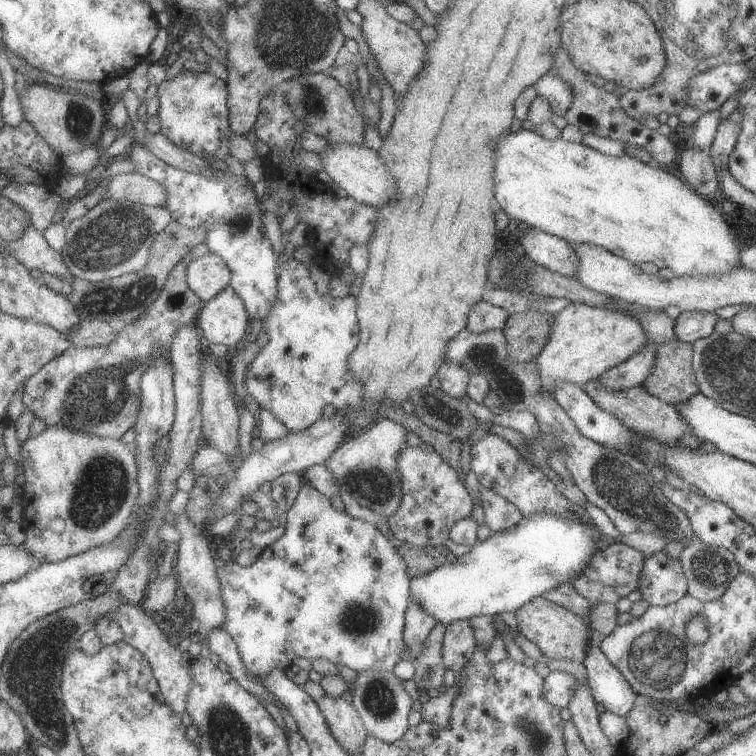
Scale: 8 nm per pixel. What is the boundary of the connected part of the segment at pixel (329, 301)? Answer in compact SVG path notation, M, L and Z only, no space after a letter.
M291 257L284 262L281 266L281 289L280 300L276 302L272 314L263 320L263 328L265 332L270 336L270 340L258 355L258 358L252 363L247 378L247 386L249 388L249 394L259 404L261 408L271 411L292 433L299 433L308 430L311 426L314 426L316 422L325 418L326 406L332 405L337 409L345 409L348 407L358 410L362 406L362 396L364 396L364 388L362 384L352 376L352 372L349 372L349 360L352 356L354 349L360 344L361 340L361 327L360 319L357 317L357 297L353 295L347 295L344 298L334 297L331 294L322 294L318 292L318 286L312 279L312 272L305 263L302 263L296 258Z

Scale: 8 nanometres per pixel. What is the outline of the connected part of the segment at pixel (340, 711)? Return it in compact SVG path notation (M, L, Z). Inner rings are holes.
M330 695L319 704L334 732L334 738L342 744L342 748L350 754L363 754L369 735L361 716L358 716L357 707L342 697Z

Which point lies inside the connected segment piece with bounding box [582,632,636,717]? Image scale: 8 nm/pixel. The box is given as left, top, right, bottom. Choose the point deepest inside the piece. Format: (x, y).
(609, 686)

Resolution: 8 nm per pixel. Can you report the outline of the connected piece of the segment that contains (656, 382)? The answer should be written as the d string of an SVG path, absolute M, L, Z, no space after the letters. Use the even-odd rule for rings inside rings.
M680 339L657 345L656 364L642 388L675 407L700 393L693 368L693 345Z

